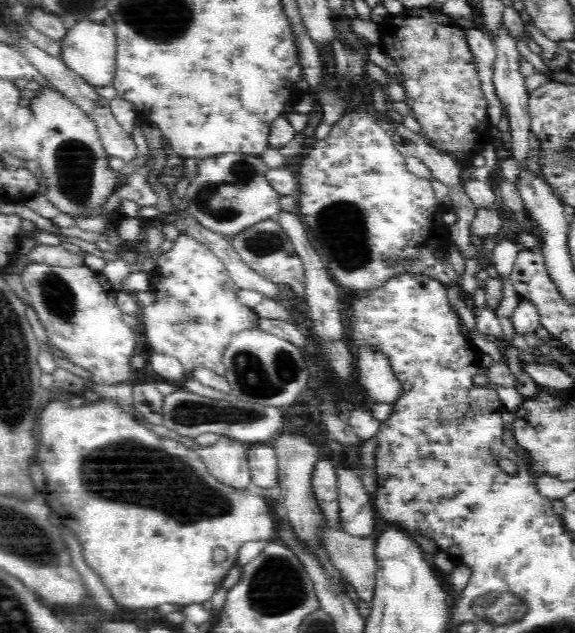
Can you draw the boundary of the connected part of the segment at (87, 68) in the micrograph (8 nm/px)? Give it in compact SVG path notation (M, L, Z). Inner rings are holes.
M101 20L77 21L62 40L61 60L83 80L93 86L107 86L114 82L116 75L117 37L115 30L101 23Z

